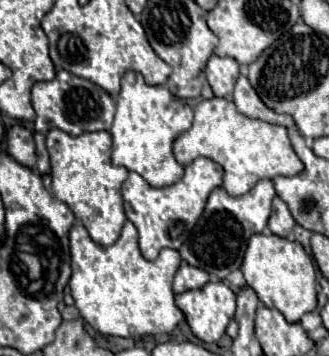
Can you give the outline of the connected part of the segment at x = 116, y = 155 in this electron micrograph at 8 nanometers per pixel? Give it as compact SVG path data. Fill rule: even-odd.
M125 72L121 78L121 92L117 96L117 112L111 126L113 152L111 160L115 166L125 166L137 172L153 188L175 184L183 176L183 166L177 164L171 148L173 140L185 132L193 122L191 106L175 98L167 86L151 86L139 72Z

